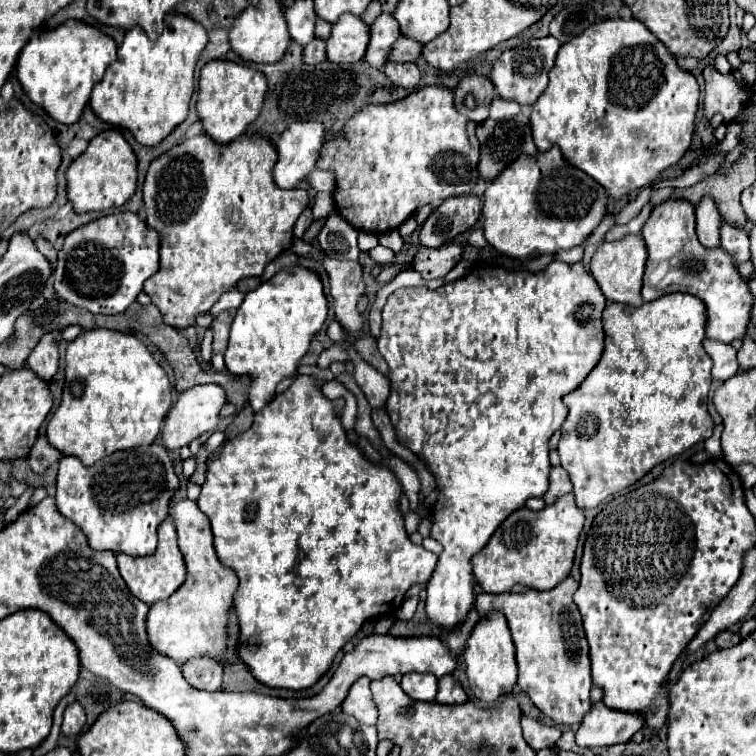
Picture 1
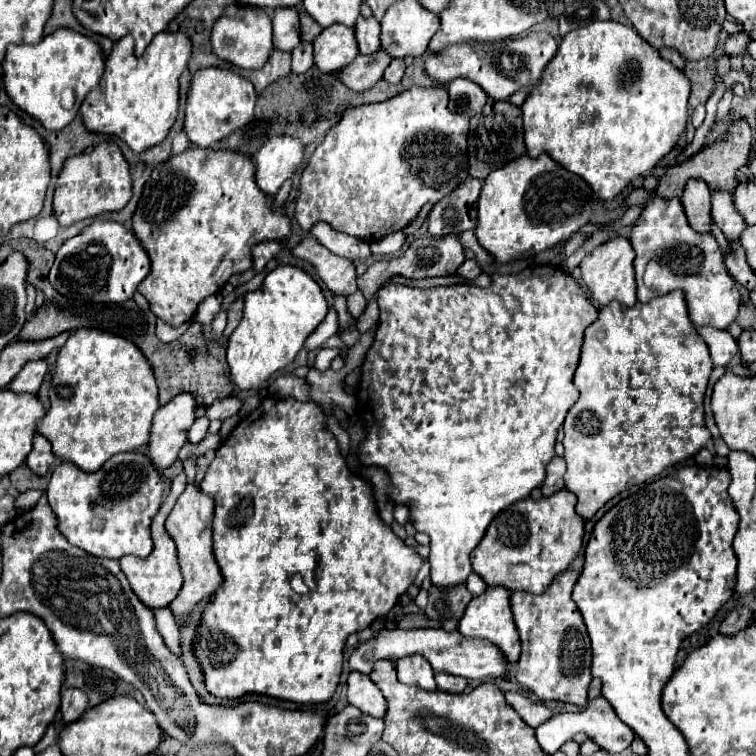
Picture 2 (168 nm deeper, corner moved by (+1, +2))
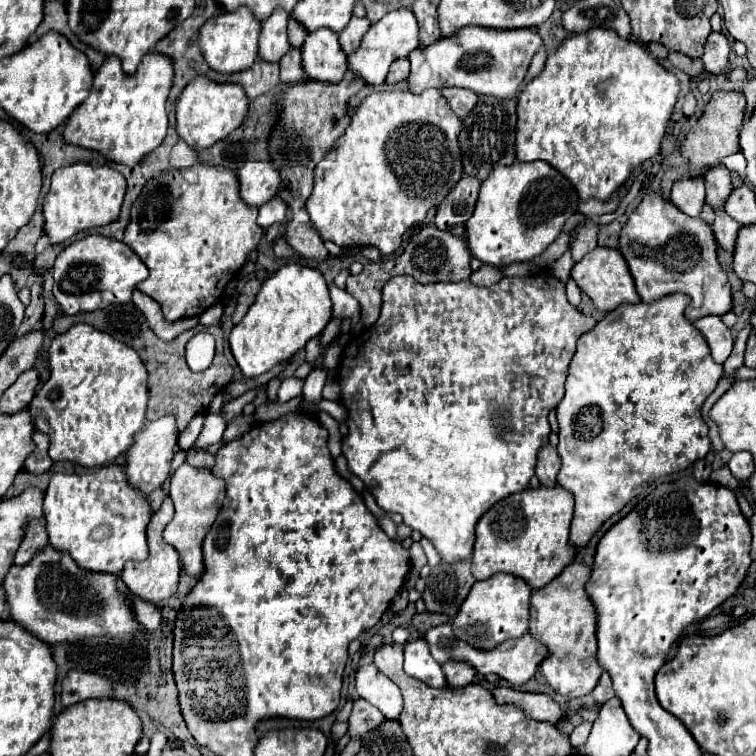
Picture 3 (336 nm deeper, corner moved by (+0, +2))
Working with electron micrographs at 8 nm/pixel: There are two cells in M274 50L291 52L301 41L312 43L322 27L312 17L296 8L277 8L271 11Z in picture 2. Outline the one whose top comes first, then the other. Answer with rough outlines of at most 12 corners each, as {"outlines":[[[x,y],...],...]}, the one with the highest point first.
{"outlines":[[[299,9],[271,11],[274,50],[301,43]],[[305,10],[299,11],[301,40],[312,43],[322,27]]]}

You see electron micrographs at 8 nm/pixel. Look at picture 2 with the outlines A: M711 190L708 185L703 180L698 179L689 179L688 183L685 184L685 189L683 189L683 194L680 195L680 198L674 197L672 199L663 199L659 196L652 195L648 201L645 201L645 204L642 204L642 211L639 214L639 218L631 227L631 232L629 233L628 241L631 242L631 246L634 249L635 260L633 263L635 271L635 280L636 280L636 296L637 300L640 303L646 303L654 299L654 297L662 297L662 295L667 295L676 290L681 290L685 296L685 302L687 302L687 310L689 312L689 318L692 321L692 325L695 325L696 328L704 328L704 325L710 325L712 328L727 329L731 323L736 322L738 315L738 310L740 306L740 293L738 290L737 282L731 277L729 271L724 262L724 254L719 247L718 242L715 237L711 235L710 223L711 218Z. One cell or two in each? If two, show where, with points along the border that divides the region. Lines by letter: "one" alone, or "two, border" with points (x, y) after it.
A: two, border (680, 198), (680, 204), (686, 216), (686, 221), (699, 232), (708, 232)

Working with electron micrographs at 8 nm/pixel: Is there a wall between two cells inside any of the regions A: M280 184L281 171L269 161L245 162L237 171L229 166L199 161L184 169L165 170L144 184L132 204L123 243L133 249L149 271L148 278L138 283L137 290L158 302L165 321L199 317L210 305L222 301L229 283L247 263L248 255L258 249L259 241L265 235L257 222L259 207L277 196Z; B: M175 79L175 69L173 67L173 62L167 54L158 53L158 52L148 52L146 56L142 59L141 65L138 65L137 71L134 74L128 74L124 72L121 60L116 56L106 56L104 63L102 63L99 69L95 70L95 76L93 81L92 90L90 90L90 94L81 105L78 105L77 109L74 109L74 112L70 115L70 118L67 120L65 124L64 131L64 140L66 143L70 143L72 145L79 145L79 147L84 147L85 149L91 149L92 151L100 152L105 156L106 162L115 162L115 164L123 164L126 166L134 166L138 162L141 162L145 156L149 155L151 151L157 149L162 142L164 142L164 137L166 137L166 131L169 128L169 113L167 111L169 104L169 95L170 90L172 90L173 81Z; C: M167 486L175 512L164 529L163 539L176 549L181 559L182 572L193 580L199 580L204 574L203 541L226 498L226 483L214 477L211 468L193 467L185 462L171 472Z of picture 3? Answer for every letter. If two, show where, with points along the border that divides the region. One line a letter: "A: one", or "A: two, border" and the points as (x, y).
A: two, border (237, 171), (236, 176), (239, 181), (238, 188), (241, 198), (258, 208)
B: one
C: one

